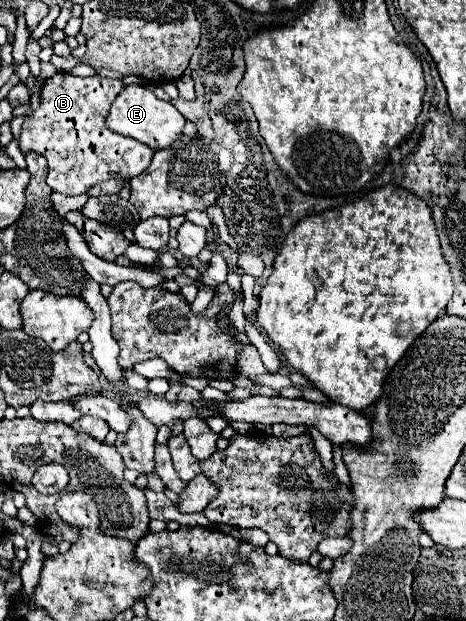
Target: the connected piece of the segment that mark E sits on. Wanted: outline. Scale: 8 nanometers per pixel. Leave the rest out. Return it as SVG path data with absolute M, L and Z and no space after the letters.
M125 86L125 90L111 104L105 124L109 130L121 136L135 138L153 150L161 150L173 146L183 136L185 118L181 116L181 112L177 112L171 102L159 100L147 86Z

